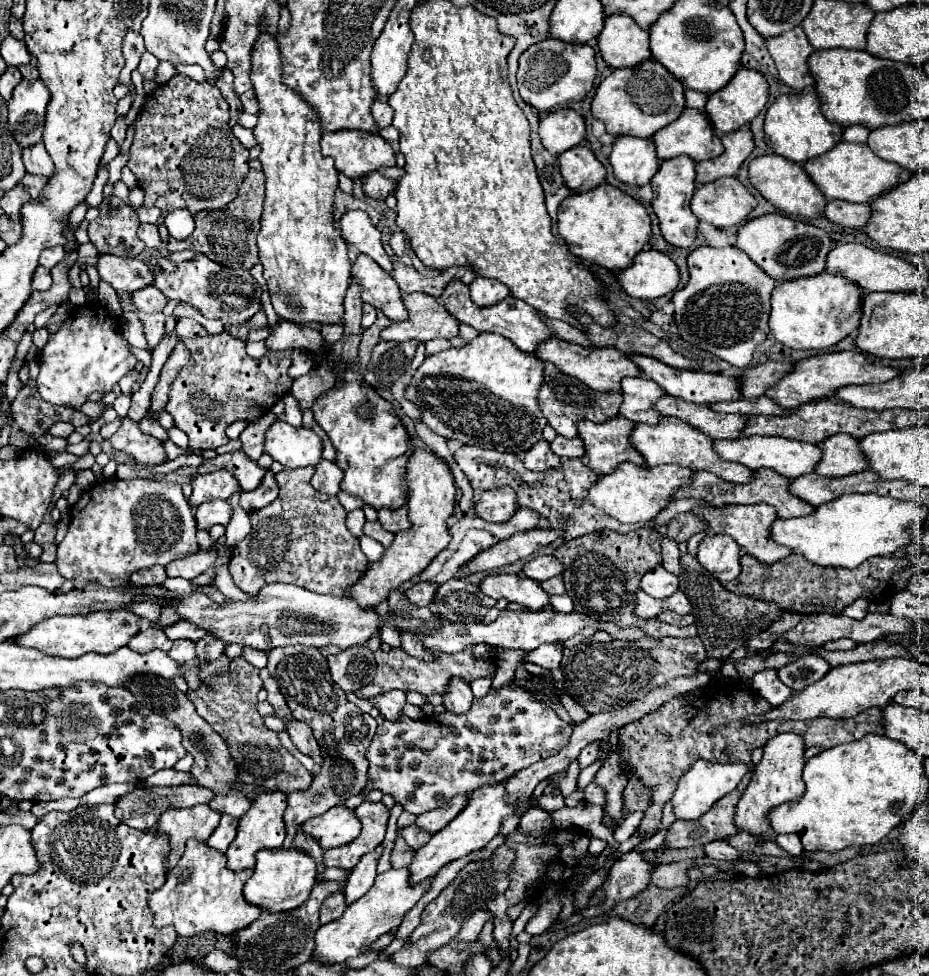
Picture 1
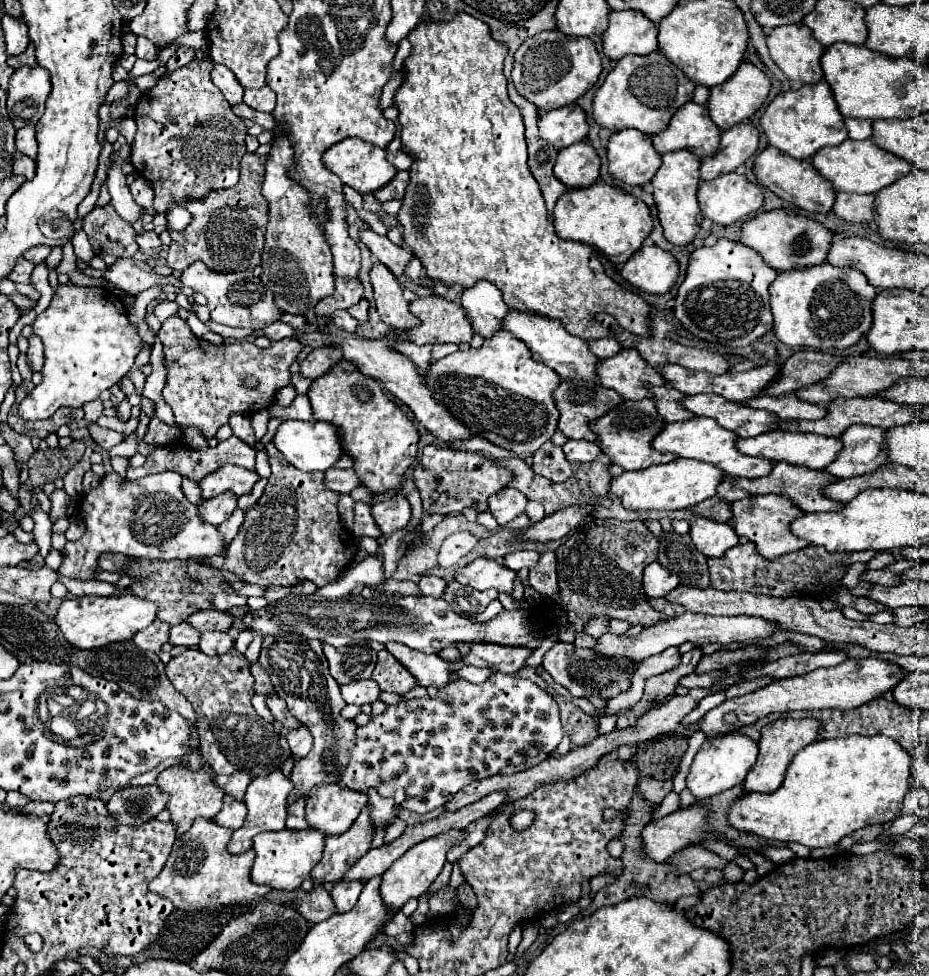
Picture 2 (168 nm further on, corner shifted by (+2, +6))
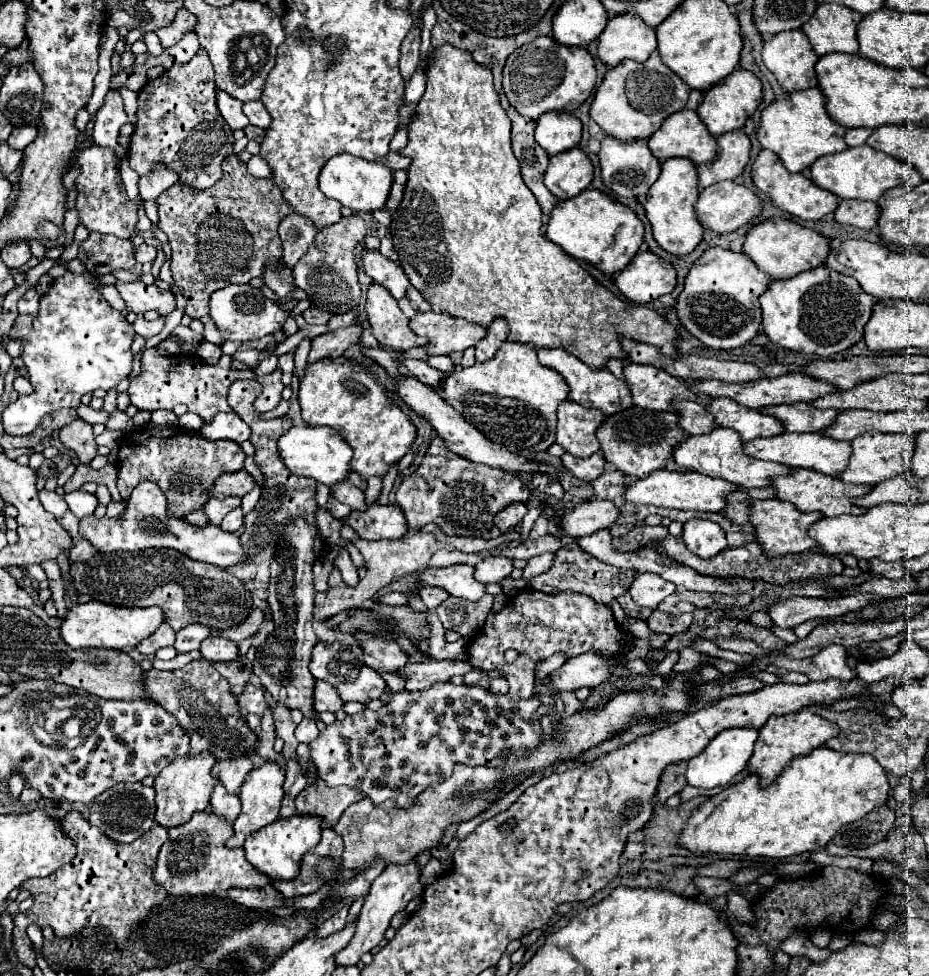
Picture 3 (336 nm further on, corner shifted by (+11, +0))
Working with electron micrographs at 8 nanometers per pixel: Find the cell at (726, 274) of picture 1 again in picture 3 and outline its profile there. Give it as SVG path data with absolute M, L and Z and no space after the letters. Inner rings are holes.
M709 248L703 252L703 256L693 262L693 266L689 268L687 276L685 276L685 286L683 292L677 298L677 316L683 324L683 328L695 336L697 340L701 340L705 346L715 348L715 350L733 350L739 348L747 342L751 342L757 336L757 330L761 326L761 308L759 308L759 296L769 288L771 278L761 272L755 262L747 256L747 254L735 254L731 250L723 250L723 248Z

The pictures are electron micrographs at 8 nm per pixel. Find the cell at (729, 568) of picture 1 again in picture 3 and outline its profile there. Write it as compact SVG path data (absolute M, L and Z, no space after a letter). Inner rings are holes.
M701 518L683 524L683 540L687 548L699 558L713 558L727 548L723 528L711 520Z

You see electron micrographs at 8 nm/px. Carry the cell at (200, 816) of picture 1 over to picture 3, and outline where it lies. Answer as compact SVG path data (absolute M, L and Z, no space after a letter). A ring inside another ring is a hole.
M201 752L199 756L181 756L175 758L171 764L167 764L159 776L155 778L155 792L157 792L157 822L165 828L181 826L185 824L193 812L203 812L209 808L209 796L213 788L219 784L217 778L211 776L211 768L215 764L215 758L209 752Z

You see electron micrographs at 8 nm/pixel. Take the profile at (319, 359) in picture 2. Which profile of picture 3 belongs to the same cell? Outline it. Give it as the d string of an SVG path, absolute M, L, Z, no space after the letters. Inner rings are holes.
M349 326L341 330L331 330L327 334L321 334L311 340L311 352L309 352L309 364L319 362L321 358L339 358L343 350L347 350L349 344L359 342L361 326Z

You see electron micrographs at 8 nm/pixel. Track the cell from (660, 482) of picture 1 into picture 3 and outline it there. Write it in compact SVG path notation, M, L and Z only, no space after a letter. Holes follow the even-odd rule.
M655 470L647 478L641 478L629 484L623 492L623 500L631 504L651 504L663 508L677 508L677 510L697 510L697 512L721 512L725 506L725 496L735 490L735 484L709 478L697 472L669 472L669 470Z

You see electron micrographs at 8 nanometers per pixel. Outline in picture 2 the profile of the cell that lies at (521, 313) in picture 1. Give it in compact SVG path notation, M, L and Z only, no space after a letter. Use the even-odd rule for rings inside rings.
M510 310L510 314L506 316L506 322L504 322L504 328L510 330L522 342L526 342L526 346L532 350L534 360L554 368L560 374L562 380L574 378L574 380L594 380L594 382L598 382L598 374L596 374L598 358L590 352L588 342L568 334L560 322L542 318L538 314L522 314L522 312Z

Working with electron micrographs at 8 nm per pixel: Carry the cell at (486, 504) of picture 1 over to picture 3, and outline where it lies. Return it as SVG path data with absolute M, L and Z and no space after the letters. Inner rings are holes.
M509 504L509 508L503 508L501 512L497 512L497 520L493 522L501 532L507 532L523 520L525 512L527 512L525 504Z

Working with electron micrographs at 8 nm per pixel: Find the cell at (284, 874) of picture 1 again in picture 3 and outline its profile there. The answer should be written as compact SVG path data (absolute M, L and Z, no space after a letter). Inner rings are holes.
M295 814L289 820L275 820L275 824L269 824L265 830L257 830L249 834L245 840L245 852L249 864L257 868L261 874L269 876L271 882L293 880L301 868L301 860L305 852L315 848L319 840L321 840L321 820L317 816Z

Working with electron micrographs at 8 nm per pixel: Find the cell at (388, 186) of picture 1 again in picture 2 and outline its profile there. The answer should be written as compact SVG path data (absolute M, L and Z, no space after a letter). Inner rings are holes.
M398 172L394 182L386 184L386 188L378 190L376 194L376 200L380 202L386 202L386 200L402 200L404 198L404 192L406 192L406 186L408 186L408 172Z

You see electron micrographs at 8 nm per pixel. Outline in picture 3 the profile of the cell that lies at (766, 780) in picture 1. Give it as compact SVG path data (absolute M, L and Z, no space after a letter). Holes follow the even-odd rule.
M813 708L787 714L787 716L771 716L765 726L759 730L759 738L755 742L755 752L747 764L749 774L759 776L759 784L765 788L773 784L773 780L781 774L781 768L787 766L787 762L799 754L809 754L813 748L823 746L829 738L837 736L837 724L817 716Z

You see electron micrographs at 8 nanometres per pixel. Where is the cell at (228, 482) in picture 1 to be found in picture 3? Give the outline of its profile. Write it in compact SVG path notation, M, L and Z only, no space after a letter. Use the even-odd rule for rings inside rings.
M237 470L237 472L229 472L229 474L221 474L213 488L211 488L211 496L239 496L243 498L251 488L253 488L255 480L251 474L247 474L245 470Z

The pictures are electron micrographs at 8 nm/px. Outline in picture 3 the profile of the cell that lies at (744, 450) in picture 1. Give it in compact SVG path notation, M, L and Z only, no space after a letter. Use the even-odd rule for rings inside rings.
M787 432L773 436L773 438L753 438L751 442L743 444L743 450L745 454L759 458L759 460L779 462L789 468L809 468L809 470L817 470L823 474L831 474L831 476L841 472L847 466L849 456L851 456L849 442L837 442L833 438L819 436L819 434L787 434Z

